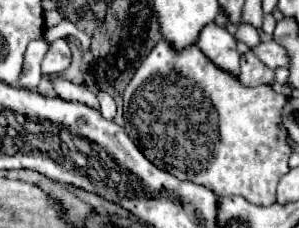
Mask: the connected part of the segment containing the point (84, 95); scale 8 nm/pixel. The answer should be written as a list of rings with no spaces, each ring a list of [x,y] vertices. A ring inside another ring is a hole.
[[[53,78],[53,88],[55,88],[57,96],[61,96],[63,100],[69,100],[69,102],[85,102],[87,106],[99,108],[97,96],[91,90],[83,88],[83,86],[75,86],[75,84],[71,84],[69,80],[63,80],[63,78]]]

